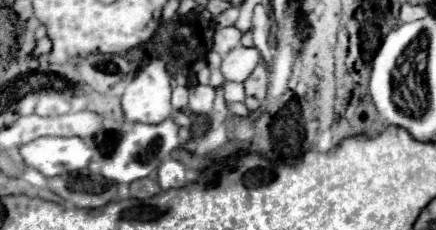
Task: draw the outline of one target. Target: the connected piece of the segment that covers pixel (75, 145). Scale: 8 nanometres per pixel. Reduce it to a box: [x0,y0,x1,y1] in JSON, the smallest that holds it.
[20,136,92,176]

